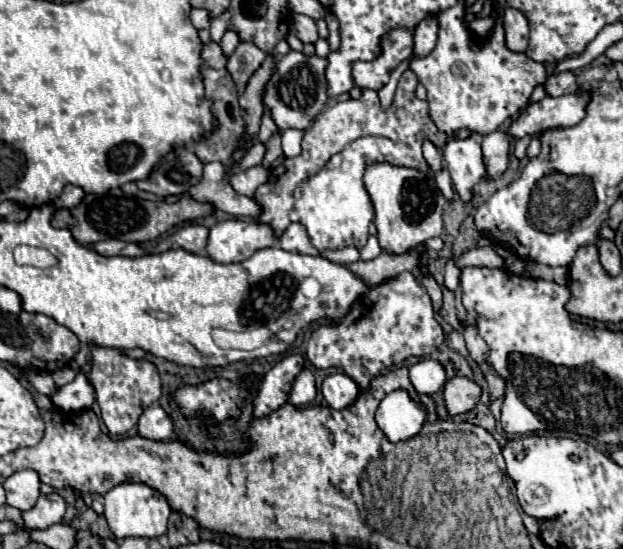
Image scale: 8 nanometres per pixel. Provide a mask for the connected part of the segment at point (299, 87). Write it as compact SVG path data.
M290 51L288 55L278 59L278 67L274 75L266 83L266 91L262 93L262 103L270 111L278 129L306 129L312 125L314 117L326 107L326 79L324 79L326 59L320 57L304 57L298 51Z

